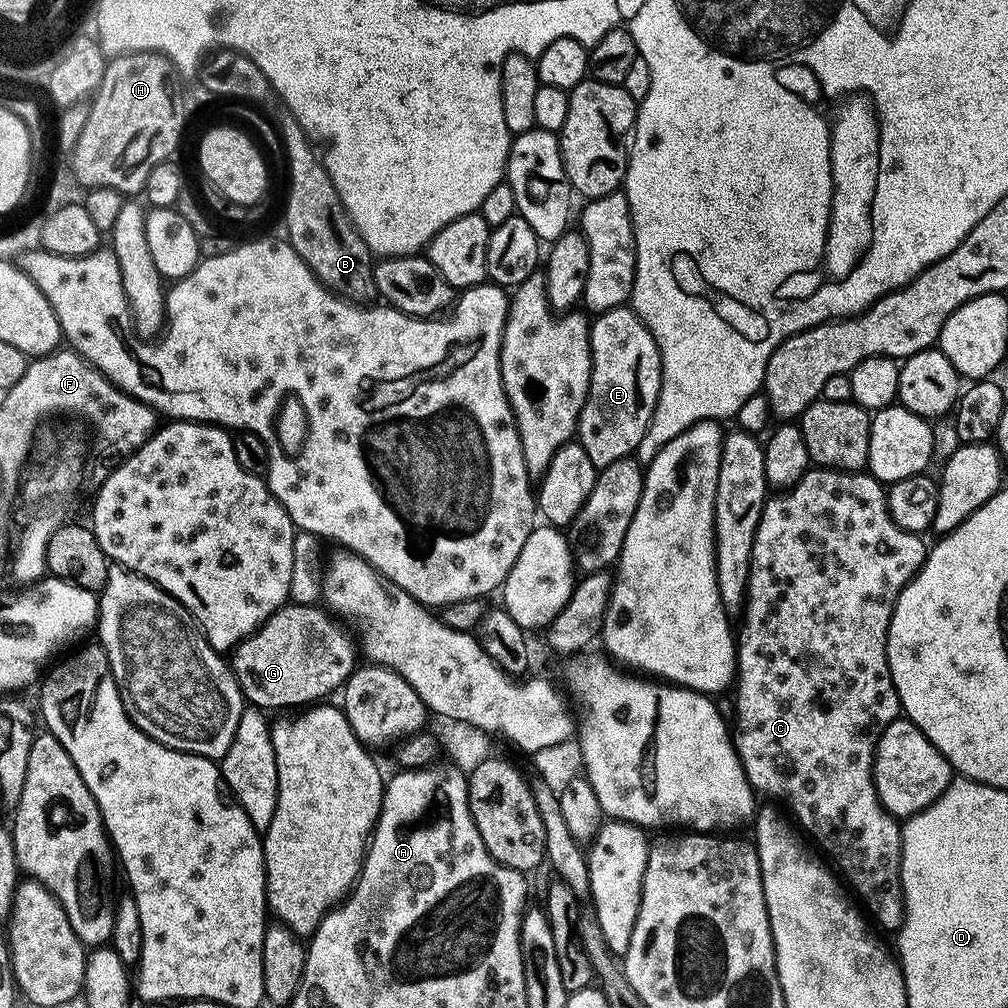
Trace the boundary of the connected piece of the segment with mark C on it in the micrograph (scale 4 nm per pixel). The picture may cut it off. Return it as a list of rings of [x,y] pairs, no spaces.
[[[809,467],[796,484],[787,490],[769,495],[764,503],[749,562],[748,588],[742,615],[744,625],[738,628],[736,645],[736,721],[731,721],[730,737],[748,784],[752,791],[761,797],[769,796],[772,800],[781,800],[796,815],[795,823],[801,829],[804,827],[828,851],[827,859],[837,869],[840,867],[844,871],[843,879],[847,887],[860,895],[859,903],[866,909],[867,915],[873,921],[876,919],[882,927],[892,930],[899,930],[904,925],[904,891],[900,877],[902,824],[897,817],[884,809],[878,798],[872,781],[872,763],[876,757],[878,738],[886,730],[886,726],[897,720],[902,712],[898,690],[894,686],[888,665],[888,627],[902,590],[920,573],[924,559],[928,557],[929,545],[924,544],[924,539],[921,533],[902,530],[902,526],[894,522],[888,509],[885,485],[875,476],[864,470],[842,472],[839,468]]]

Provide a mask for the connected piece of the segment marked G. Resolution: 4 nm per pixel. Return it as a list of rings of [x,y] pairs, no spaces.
[[[289,602],[283,608],[279,608],[259,630],[252,632],[244,641],[236,645],[230,656],[230,667],[249,705],[261,710],[269,710],[268,708],[296,710],[301,706],[312,706],[323,701],[335,688],[336,691],[343,689],[350,673],[358,667],[356,660],[358,644],[353,633],[351,631],[348,633],[343,628],[345,625],[331,611],[318,607],[320,606],[315,603]]]

